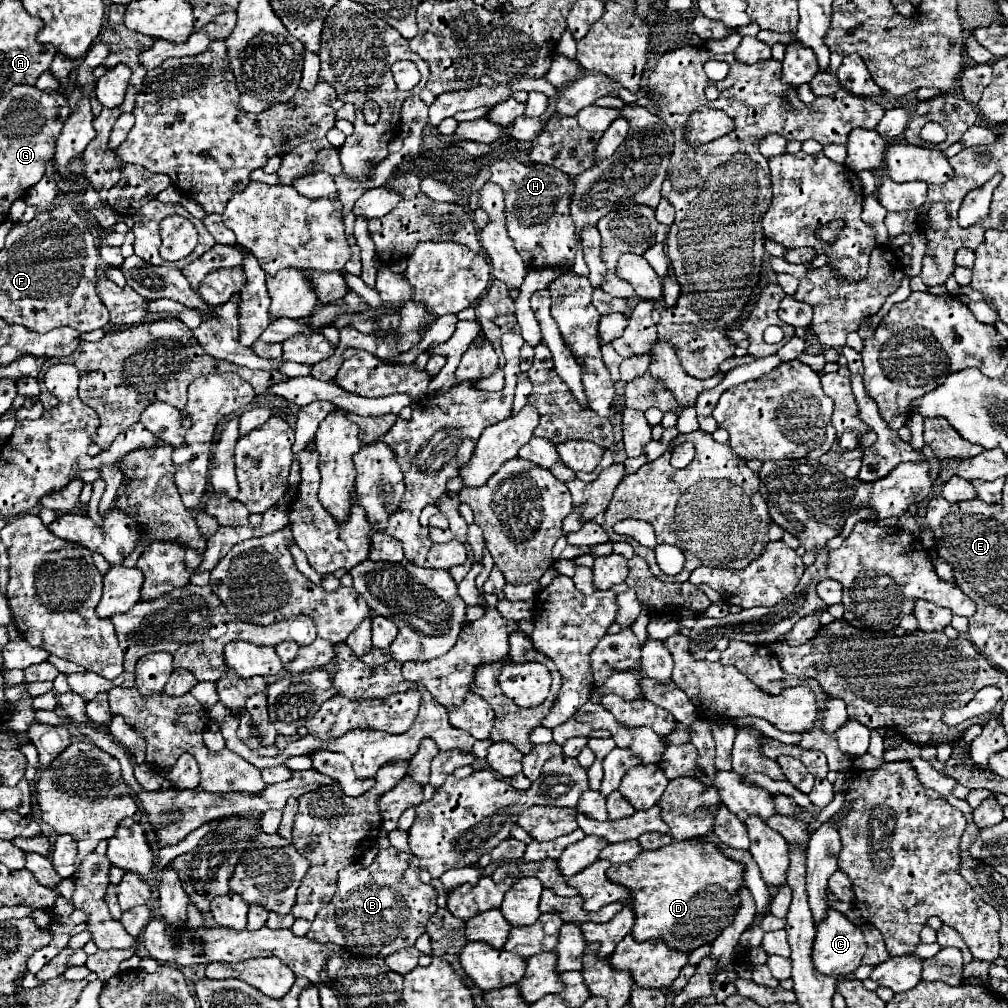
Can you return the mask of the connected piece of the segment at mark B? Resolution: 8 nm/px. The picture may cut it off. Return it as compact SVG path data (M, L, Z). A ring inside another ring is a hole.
M381 830L376 839L378 854L370 866L350 864L338 872L338 888L334 898L330 900L330 906L324 906L318 910L310 932L306 934L312 940L318 940L322 944L338 944L346 950L352 950L356 956L378 956L386 958L388 954L394 954L402 948L414 946L418 936L424 932L426 922L436 912L436 890L432 886L426 886L420 878L420 864L414 854L406 854L392 847L388 840L388 833Z

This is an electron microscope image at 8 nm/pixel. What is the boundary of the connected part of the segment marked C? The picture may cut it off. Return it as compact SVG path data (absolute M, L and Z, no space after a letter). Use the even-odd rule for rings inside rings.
M828 910L826 920L816 930L818 930L818 934L816 934L814 952L812 952L812 960L814 960L816 970L822 972L822 974L840 976L840 978L850 976L860 966L860 960L866 952L866 940L864 940L862 930L856 924L852 924L838 910Z

